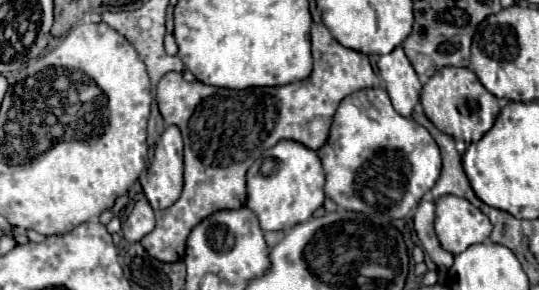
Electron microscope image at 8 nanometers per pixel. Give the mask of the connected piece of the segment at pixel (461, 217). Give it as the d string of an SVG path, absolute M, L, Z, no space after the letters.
M443 195L435 205L435 233L445 251L459 255L469 245L489 239L493 225L467 199Z

